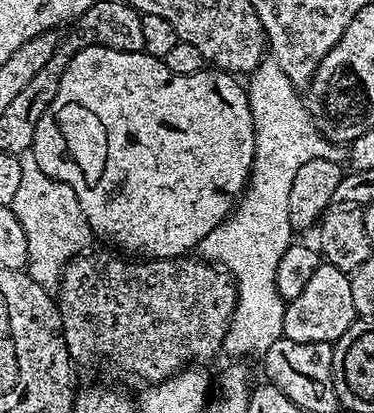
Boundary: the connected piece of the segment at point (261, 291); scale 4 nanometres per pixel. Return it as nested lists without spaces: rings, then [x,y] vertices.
[[[263,60],[258,69],[249,75],[248,93],[256,136],[256,152],[250,169],[250,181],[230,215],[219,226],[212,228],[212,232],[208,232],[208,236],[204,236],[200,244],[201,257],[228,271],[238,286],[238,303],[224,343],[225,353],[230,353],[234,357],[231,359],[234,360],[246,360],[249,354],[265,355],[266,350],[272,348],[278,338],[283,337],[286,301],[276,288],[276,266],[280,264],[280,256],[284,256],[292,241],[292,231],[288,224],[288,196],[292,193],[292,179],[297,170],[308,164],[308,160],[332,160],[342,164],[348,158],[345,145],[328,141],[318,131],[303,95],[302,98],[298,95],[301,94],[299,87],[294,86],[292,80],[288,80],[288,76],[284,76],[284,72],[280,72],[280,68],[272,60]]]

